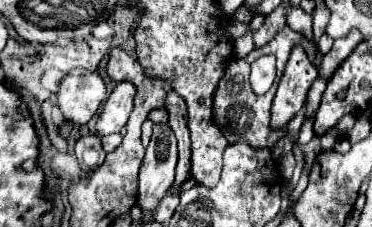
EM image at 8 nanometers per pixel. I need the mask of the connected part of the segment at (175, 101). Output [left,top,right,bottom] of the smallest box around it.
[165,92,191,194]

